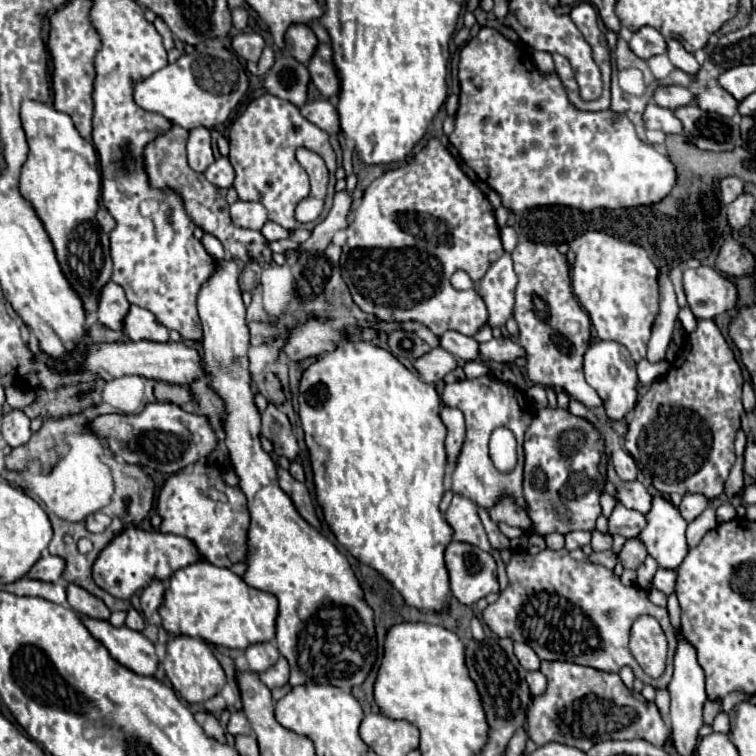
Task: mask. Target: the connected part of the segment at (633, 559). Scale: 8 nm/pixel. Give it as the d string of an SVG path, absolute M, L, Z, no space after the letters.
M639 538L625 540L623 550L619 552L619 560L625 568L637 570L641 566L641 562L645 562L645 558L647 558L647 550L645 550L645 544Z

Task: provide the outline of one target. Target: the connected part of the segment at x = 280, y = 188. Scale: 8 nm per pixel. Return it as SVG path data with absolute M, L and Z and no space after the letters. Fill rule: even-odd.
M273 94L259 96L233 122L233 126L229 130L229 146L231 146L229 160L237 174L233 188L237 190L241 200L263 204L265 210L269 212L269 220L277 222L285 230L295 230L295 228L313 230L329 214L331 204L333 204L333 194L335 194L337 158L329 144L329 134L325 130L317 128L307 118L303 118L297 106L293 106L291 102L287 102L283 98L277 98ZM297 148L307 148L307 150L319 154L325 160L329 174L331 174L325 208L323 208L321 216L309 224L299 224L293 216L297 202L309 196L309 176L305 174L303 166L295 158Z

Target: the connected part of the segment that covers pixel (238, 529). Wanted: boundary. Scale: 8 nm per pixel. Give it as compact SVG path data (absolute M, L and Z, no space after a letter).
M197 462L183 472L169 476L159 492L157 510L163 518L161 532L189 538L207 562L231 568L233 564L247 560L247 530L251 520L247 498L239 486L225 484L223 470L215 462Z

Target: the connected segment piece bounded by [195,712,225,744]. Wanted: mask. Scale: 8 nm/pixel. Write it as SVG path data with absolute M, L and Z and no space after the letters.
M197 712L195 720L201 724L201 728L205 730L207 736L211 736L211 738L219 740L221 744L225 744L225 730L221 728L221 724L217 722L217 718L213 714L209 714L209 712Z

